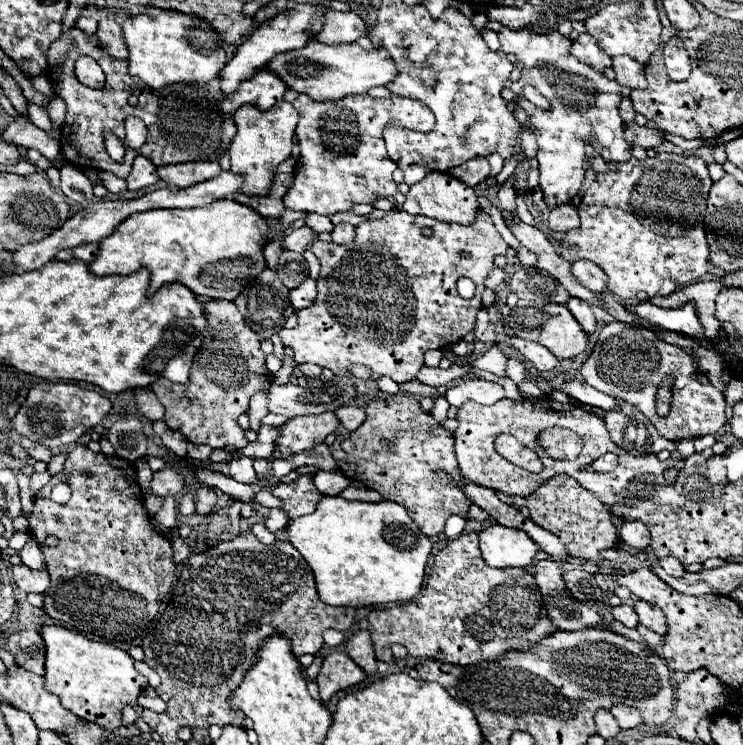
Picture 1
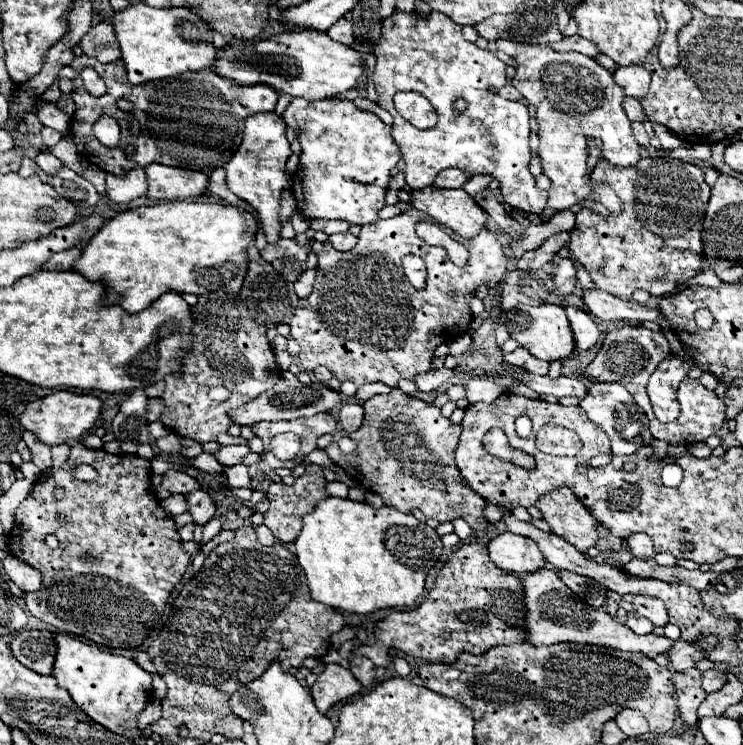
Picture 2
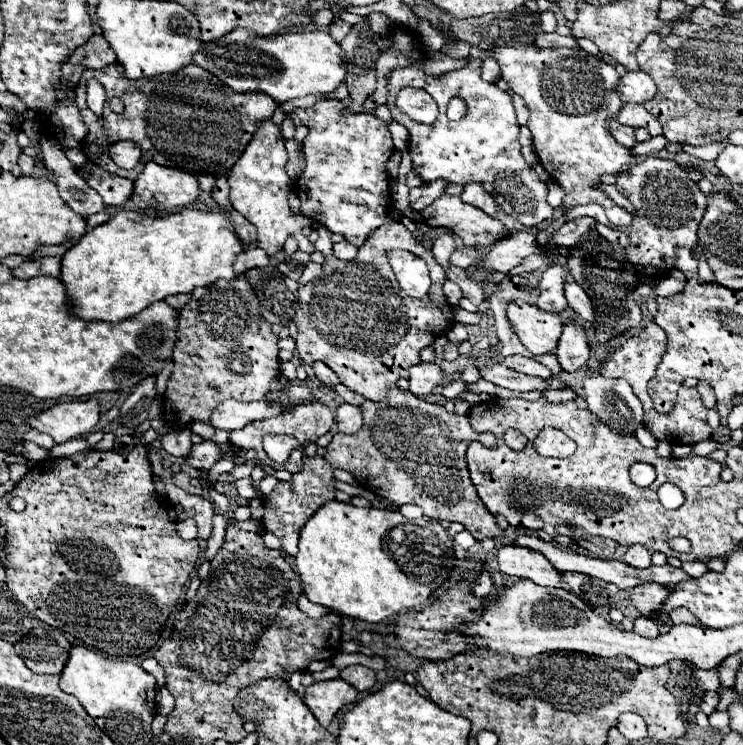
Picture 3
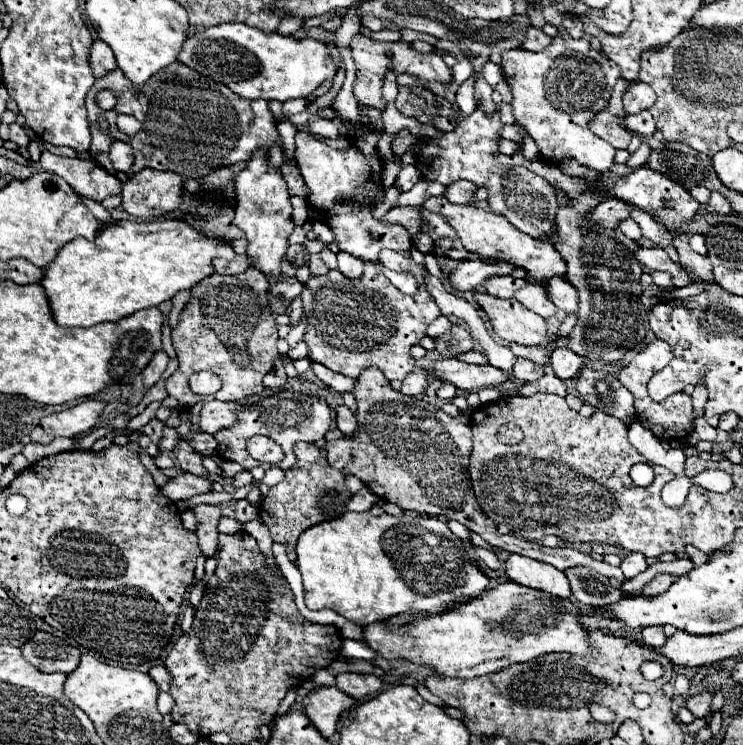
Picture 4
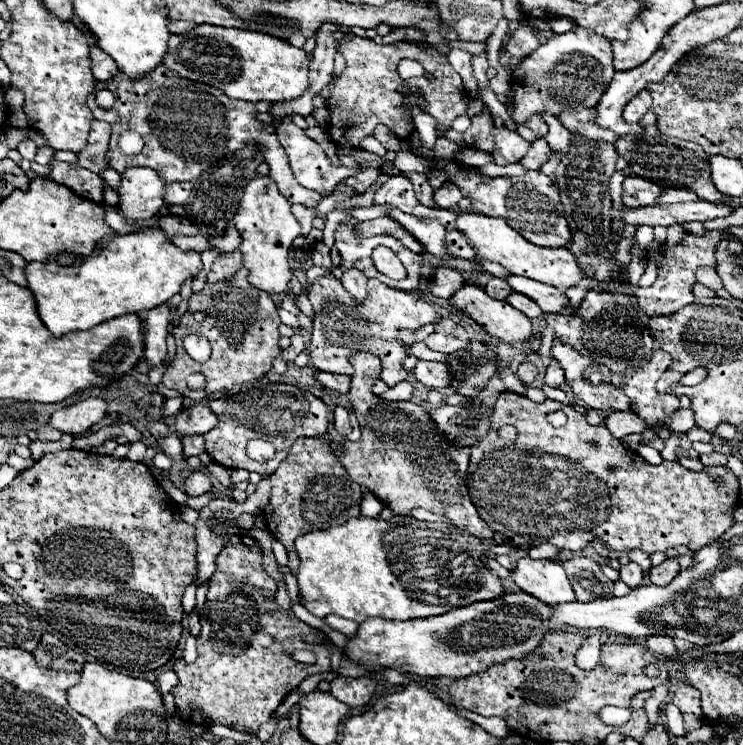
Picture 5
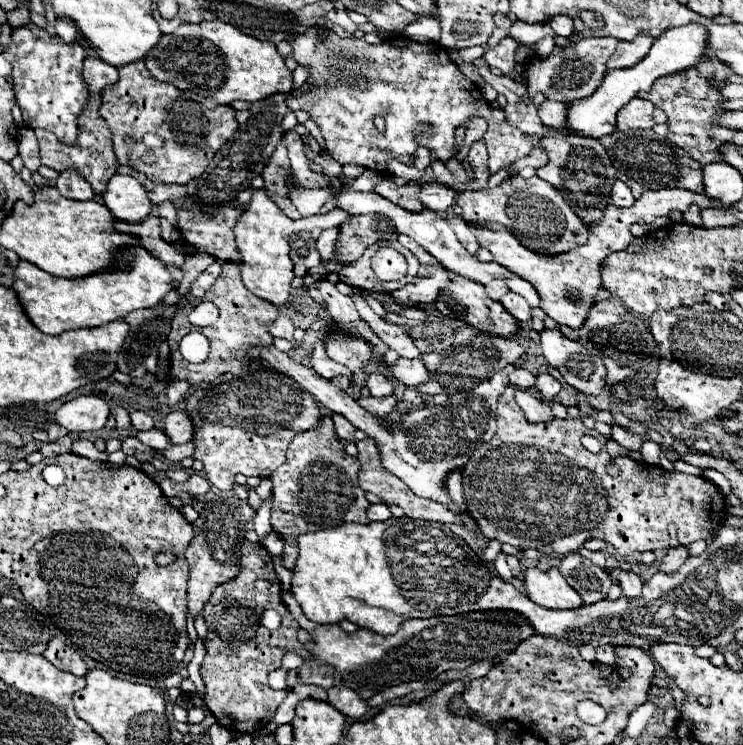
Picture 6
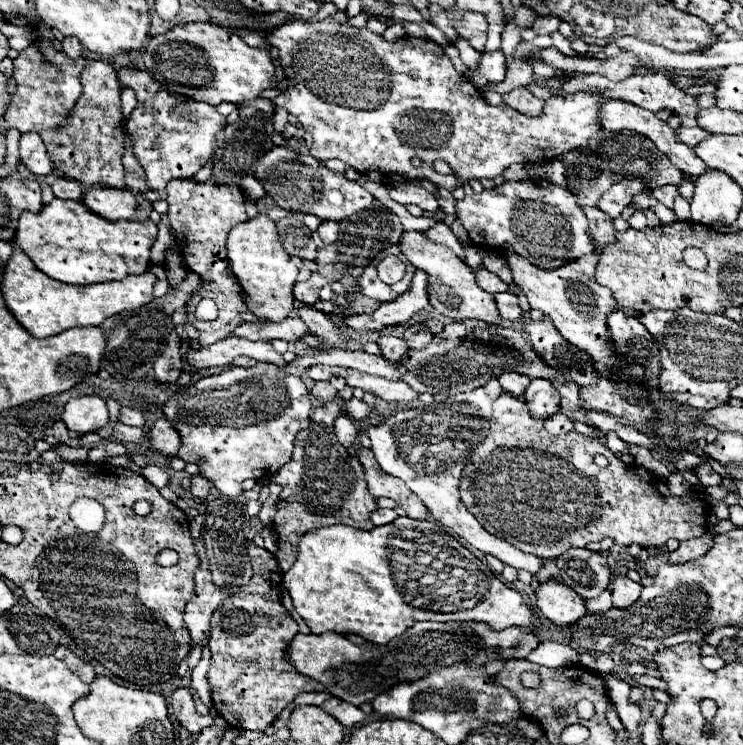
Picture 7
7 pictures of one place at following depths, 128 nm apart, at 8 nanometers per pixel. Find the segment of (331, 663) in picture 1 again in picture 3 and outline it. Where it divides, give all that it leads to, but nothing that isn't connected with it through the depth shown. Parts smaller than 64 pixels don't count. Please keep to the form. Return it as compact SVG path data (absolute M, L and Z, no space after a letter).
M344 678L314 682L306 688L304 702L316 716L316 720L326 728L334 714L348 702L356 702L358 690L352 688Z

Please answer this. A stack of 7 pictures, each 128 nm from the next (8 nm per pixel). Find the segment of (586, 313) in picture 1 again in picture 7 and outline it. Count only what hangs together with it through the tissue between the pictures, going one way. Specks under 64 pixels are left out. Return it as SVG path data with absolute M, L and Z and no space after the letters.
M536 378L530 382L524 392L524 400L528 404L530 414L536 418L548 418L560 410L558 390L552 386L552 382L544 378Z

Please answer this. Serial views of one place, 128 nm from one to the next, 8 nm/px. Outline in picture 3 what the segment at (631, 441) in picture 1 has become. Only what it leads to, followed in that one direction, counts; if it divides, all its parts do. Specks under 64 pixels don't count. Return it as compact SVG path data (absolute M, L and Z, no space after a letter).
M592 376L584 380L584 398L588 410L614 432L634 434L642 426L642 404L632 388L620 378Z

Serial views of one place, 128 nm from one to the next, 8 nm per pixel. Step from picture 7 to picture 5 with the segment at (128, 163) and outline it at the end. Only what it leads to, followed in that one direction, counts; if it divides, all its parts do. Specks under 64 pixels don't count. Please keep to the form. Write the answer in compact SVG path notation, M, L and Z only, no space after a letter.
M190 182L168 184L168 190L166 190L164 200L166 200L168 204L186 204L190 190L192 190L192 184L190 184Z

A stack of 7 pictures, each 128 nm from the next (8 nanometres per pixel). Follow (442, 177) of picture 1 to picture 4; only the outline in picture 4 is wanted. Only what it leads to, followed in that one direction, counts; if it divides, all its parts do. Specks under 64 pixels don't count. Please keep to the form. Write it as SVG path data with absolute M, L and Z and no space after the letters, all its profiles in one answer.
M430 196L424 202L424 208L428 212L436 212L436 214L446 216L450 226L458 232L462 246L468 252L478 254L480 258L494 258L494 260L512 262L520 268L526 268L528 274L534 278L552 278L552 276L566 274L564 258L556 252L556 248L550 242L542 242L542 240L530 238L528 234L522 234L500 214L482 210L482 208L474 208L474 206L456 206L452 202L448 202L444 196Z

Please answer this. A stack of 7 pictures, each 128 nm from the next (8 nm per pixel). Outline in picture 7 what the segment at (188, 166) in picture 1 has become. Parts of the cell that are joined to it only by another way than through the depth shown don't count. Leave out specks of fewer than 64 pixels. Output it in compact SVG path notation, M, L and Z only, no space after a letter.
M92 188L82 202L108 220L132 220L138 212L138 200L128 188Z

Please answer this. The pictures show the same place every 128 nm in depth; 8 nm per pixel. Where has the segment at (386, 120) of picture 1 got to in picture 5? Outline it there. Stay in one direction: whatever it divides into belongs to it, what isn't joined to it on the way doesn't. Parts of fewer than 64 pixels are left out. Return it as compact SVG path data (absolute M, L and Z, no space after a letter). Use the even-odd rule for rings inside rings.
M286 120L284 124L280 124L280 128L276 130L278 132L278 140L280 144L284 146L284 150L288 152L288 160L290 160L290 168L296 176L296 180L304 186L304 188L310 188L314 192L320 192L320 196L328 196L328 192L334 190L336 184L344 182L346 178L358 174L362 168L356 166L356 168L346 168L346 166L334 166L328 156L324 154L324 150L318 146L318 142L314 142L312 138L306 136L306 132L302 128L298 128L294 122ZM340 224L336 234L336 248L342 256L342 268L358 268L362 270L368 278L376 278L378 270L374 268L370 254L376 246L396 246L396 250L406 250L400 240L396 240L394 236L370 236L370 238L362 238L356 234L356 228L350 224Z

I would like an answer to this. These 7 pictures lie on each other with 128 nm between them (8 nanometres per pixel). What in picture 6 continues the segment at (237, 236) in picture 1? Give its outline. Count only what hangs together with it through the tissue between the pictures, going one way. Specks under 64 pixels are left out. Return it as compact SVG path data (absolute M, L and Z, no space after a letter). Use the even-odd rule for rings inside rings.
M142 246L118 248L114 256L114 268L82 278L54 278L38 266L22 260L14 272L14 290L32 324L44 334L62 334L66 330L102 326L124 318L132 310L154 308L184 278L182 268L162 264L162 260L152 256ZM126 256L132 256L132 264L126 262Z

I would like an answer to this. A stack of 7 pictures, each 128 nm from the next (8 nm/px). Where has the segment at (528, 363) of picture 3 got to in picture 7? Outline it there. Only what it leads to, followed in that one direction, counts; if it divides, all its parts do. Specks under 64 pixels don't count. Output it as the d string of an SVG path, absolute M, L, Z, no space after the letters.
M504 372L500 378L500 384L506 392L514 394L514 396L522 396L524 394L524 388L528 388L530 380L528 376L520 376L518 372Z

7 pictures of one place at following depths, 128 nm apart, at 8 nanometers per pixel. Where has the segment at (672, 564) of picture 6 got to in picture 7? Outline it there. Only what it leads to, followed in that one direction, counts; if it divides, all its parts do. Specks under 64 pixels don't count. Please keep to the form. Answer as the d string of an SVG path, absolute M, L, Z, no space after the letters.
M706 532L700 538L692 538L692 540L680 542L678 550L668 554L668 562L670 564L682 564L682 562L694 560L698 556L704 556L710 548L712 548L712 536L710 536L710 532Z

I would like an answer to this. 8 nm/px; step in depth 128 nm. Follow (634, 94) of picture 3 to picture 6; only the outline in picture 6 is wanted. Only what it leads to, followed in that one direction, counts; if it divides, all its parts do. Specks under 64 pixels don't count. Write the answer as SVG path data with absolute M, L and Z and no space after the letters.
M632 98L620 112L616 118L616 126L618 130L626 132L632 128L652 128L654 120L652 120L652 102L644 100L644 98Z

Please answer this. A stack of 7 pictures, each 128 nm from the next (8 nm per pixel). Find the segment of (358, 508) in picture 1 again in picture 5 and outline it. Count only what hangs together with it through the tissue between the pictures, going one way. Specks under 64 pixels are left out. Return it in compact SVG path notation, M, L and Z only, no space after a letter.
M358 516L340 526L308 532L296 538L296 552L300 556L296 574L300 602L318 618L336 614L360 624L374 616L384 620L428 618L472 602L492 600L502 596L504 588L500 578L496 578L482 560L482 548L488 546L490 542L472 538L466 532L450 532L436 522L416 520L410 516L392 516L390 520Z

